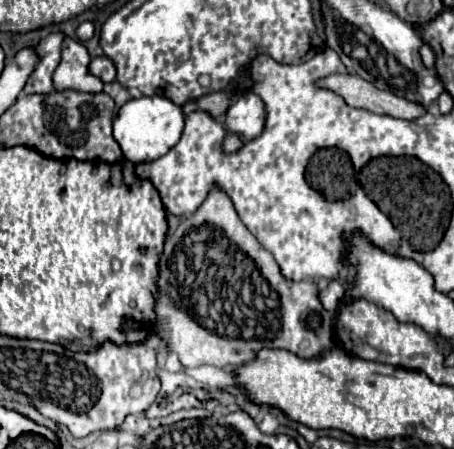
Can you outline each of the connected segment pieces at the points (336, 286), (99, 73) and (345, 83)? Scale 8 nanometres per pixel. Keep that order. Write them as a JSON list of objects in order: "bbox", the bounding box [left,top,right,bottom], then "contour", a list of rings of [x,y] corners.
[{"bbox":[318,281,344,311],"contour":[[[330,281],[328,289],[318,291],[318,299],[320,299],[322,307],[324,307],[324,309],[328,309],[328,311],[338,309],[338,303],[340,303],[342,295],[344,295],[344,287],[342,287],[342,283],[340,283],[340,281]]]},{"bbox":[90,57,116,83],"contour":[[[96,57],[90,61],[90,73],[98,79],[102,79],[104,83],[110,83],[114,81],[114,75],[116,75],[116,69],[114,69],[114,63],[108,59],[108,57]]]},{"bbox":[316,73,426,119],"contour":[[[334,73],[318,79],[316,85],[338,93],[350,107],[368,109],[372,113],[384,113],[398,119],[416,119],[426,113],[422,105],[412,105],[410,101],[396,97],[394,93],[380,91],[354,73]]]}]

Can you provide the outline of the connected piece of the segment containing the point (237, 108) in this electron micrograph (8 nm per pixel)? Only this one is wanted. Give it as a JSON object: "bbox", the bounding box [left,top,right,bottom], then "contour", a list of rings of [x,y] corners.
{"bbox":[224,93,266,143],"contour":[[[244,93],[226,111],[224,125],[228,127],[228,131],[242,137],[246,143],[262,133],[264,119],[266,111],[262,99],[256,93]]]}

